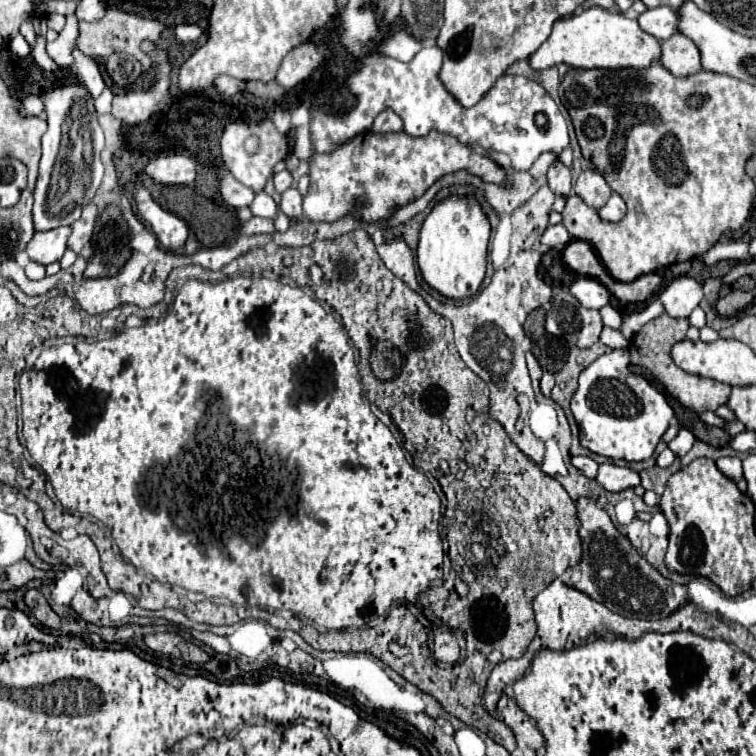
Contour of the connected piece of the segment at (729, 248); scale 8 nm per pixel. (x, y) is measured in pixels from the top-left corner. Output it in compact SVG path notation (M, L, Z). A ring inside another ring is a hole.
M717 242L709 252L699 256L699 260L703 260L707 266L717 264L719 260L751 260L749 244L747 242L727 242L727 244Z

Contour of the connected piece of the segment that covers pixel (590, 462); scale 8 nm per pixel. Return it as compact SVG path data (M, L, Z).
M573 456L571 458L571 464L575 468L579 468L589 478L595 478L597 476L597 462L593 458L589 458L589 456Z

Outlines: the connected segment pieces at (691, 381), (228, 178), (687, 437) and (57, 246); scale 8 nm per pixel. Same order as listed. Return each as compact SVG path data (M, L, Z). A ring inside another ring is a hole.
M661 314L657 318L653 318L651 322L647 322L637 332L637 336L631 340L631 344L629 344L631 362L637 364L637 366L643 366L647 370L651 370L651 374L667 388L667 392L671 396L675 396L675 392L677 392L677 400L685 408L689 408L689 410L693 408L693 412L697 412L697 414L703 414L705 410L717 410L719 406L723 406L729 400L731 386L721 384L721 382L711 380L711 378L689 374L689 372L681 370L679 366L675 366L675 362L671 360L671 354L669 354L669 350L671 350L671 346L675 342L675 336L677 336L673 324L689 324L689 318L671 318L667 314Z
M221 170L221 180L219 180L219 190L221 190L221 196L227 204L231 204L233 208L243 208L243 206L251 206L253 198L255 198L255 192L237 182L227 170Z
M679 428L679 434L675 436L675 440L669 442L669 448L671 448L677 456L685 456L685 454L691 450L693 442L695 442L693 432L689 432L687 428Z
M61 226L49 232L35 232L33 240L27 244L29 258L43 266L51 262L59 262L65 252L67 236L69 236L69 226Z

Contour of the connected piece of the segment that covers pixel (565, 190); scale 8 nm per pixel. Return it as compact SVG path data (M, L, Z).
M555 160L547 172L547 184L557 196L571 194L571 168L567 168L561 160Z

